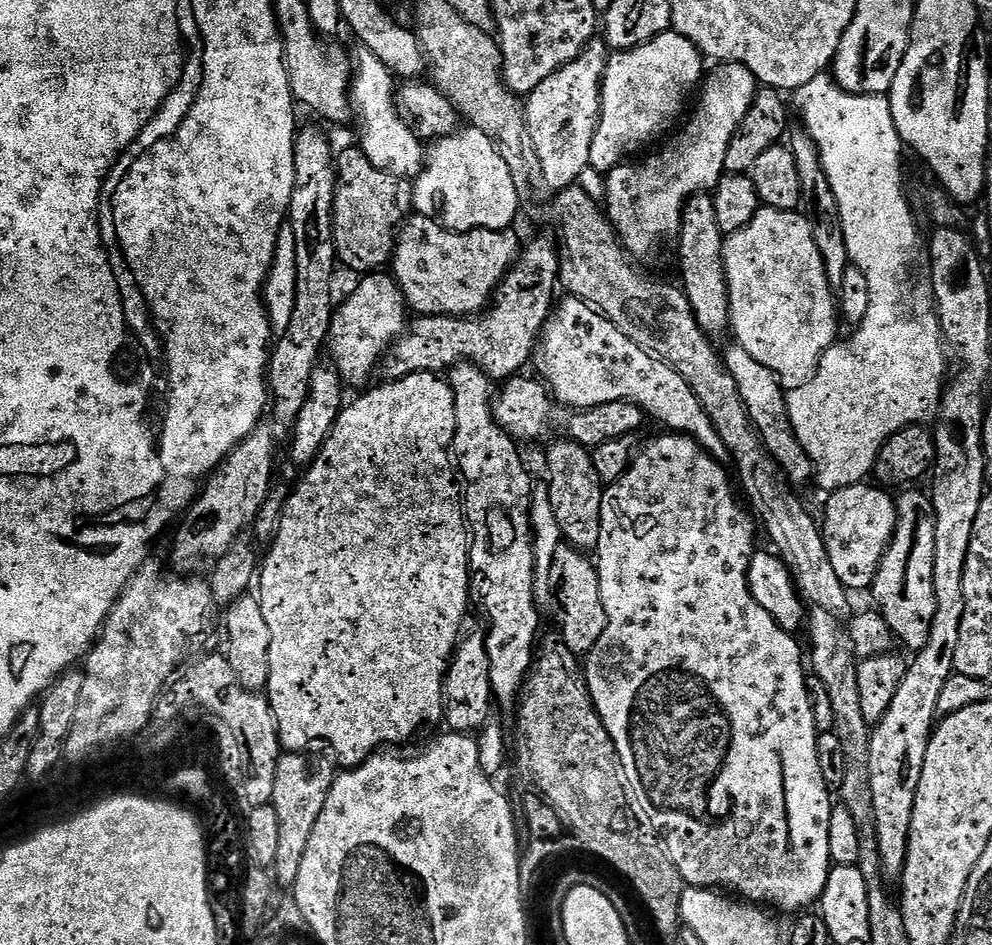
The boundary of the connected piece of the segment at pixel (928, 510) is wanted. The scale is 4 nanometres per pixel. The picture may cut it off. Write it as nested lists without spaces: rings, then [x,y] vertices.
[[[904,490],[895,497],[896,533],[874,578],[870,595],[875,611],[890,626],[893,637],[915,654],[926,646],[936,613],[934,598],[934,526],[936,515],[931,499],[920,490]]]

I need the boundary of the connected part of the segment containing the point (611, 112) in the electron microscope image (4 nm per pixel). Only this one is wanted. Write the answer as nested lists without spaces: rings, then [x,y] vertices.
[[[671,30],[663,32],[661,36],[642,46],[632,48],[629,52],[613,51],[608,57],[608,66],[604,71],[600,125],[594,134],[594,142],[590,146],[591,168],[607,174],[629,158],[651,149],[653,147],[651,144],[659,136],[667,137],[677,127],[676,119],[680,115],[682,115],[681,117],[685,115],[694,93],[699,89],[706,75],[704,64],[706,65],[705,57],[694,46],[694,42],[690,42],[682,34]]]

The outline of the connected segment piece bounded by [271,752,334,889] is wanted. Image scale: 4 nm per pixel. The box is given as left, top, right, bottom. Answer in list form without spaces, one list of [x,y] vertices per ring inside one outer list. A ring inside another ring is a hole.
[[[284,752],[276,763],[274,774],[274,794],[271,806],[278,814],[278,854],[274,865],[274,880],[277,885],[291,889],[298,878],[302,866],[302,857],[306,854],[306,845],[310,843],[310,834],[314,834],[314,822],[326,806],[326,798],[332,789],[333,773],[324,768],[315,768],[308,764],[307,755],[298,752]]]

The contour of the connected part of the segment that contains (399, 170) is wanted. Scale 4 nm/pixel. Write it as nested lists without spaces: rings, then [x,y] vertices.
[[[363,46],[359,47],[358,50],[354,54],[354,75],[352,78],[352,91],[350,93],[354,116],[358,124],[360,120],[360,140],[358,140],[358,146],[363,150],[364,157],[378,170],[382,170],[391,176],[415,178],[424,171],[426,148],[420,137],[410,130],[408,123],[396,115],[394,101],[398,91],[397,81],[394,79],[392,71],[372,51]]]

